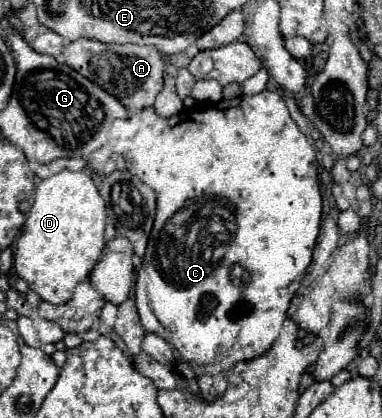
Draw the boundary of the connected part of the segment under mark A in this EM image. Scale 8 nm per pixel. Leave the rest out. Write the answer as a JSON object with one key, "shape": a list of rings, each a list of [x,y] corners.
{"shape":[[[76,39],[62,47],[60,61],[118,97],[132,113],[152,107],[156,95],[164,89],[164,61],[152,45],[104,45],[90,39]]]}

